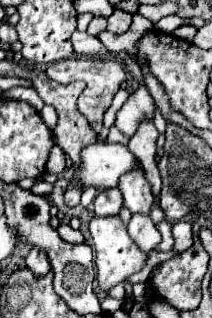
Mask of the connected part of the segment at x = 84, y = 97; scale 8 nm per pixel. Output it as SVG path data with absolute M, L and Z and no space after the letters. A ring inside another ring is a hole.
M71 57L67 61L59 61L59 63L51 63L47 67L47 77L57 81L57 83L73 83L73 81L85 81L87 87L83 89L83 93L79 95L79 111L87 117L91 129L95 133L101 131L103 127L103 113L109 109L115 93L119 91L121 83L127 79L125 75L125 69L123 69L123 63L121 61L115 61L115 59L103 59L103 61L95 61L95 59L79 59L79 57Z

